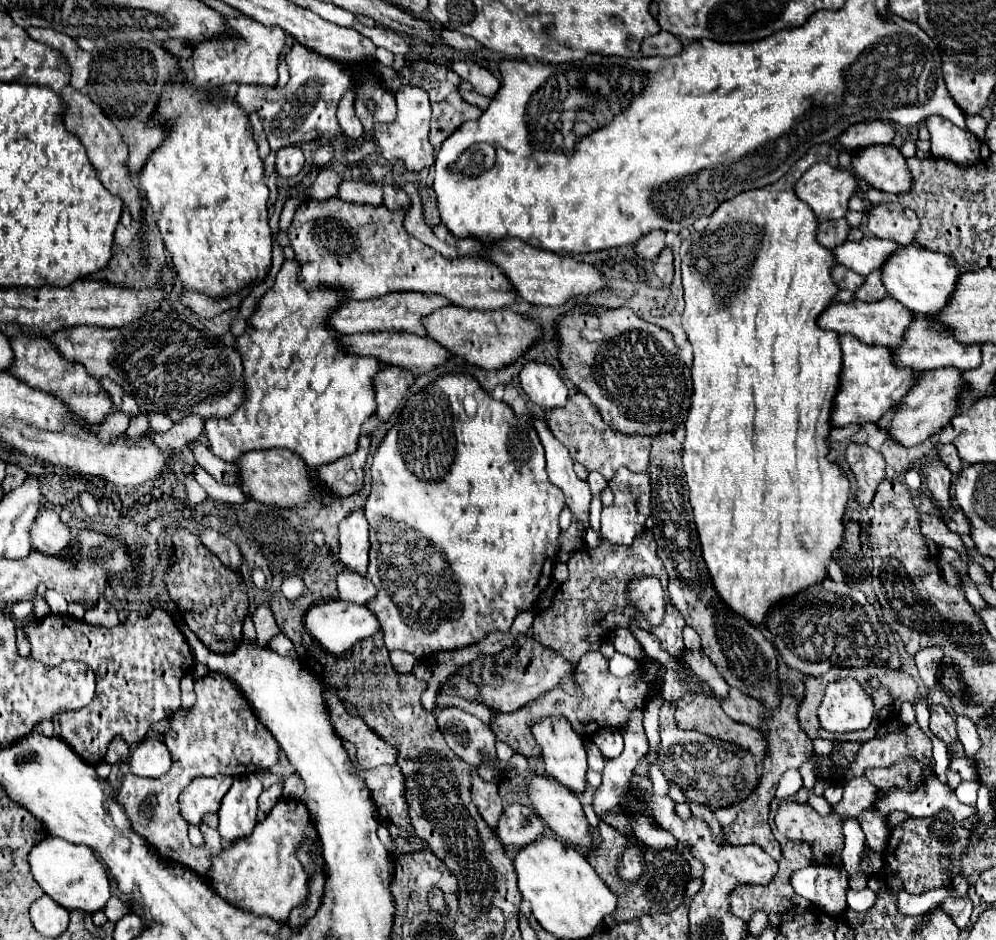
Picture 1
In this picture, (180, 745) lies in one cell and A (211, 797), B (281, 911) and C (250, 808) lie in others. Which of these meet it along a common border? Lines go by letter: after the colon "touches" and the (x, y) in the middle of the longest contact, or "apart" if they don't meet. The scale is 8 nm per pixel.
A: touches (188, 784)
B: touches (212, 859)
C: touches (244, 775)

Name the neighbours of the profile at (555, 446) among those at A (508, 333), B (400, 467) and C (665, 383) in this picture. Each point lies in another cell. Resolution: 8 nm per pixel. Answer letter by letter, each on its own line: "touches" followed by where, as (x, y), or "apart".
A: apart
B: touches (545, 464)
C: apart

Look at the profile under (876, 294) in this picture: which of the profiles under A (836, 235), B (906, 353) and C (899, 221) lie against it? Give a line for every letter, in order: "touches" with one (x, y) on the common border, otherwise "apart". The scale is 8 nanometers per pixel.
A: apart
B: apart
C: apart

